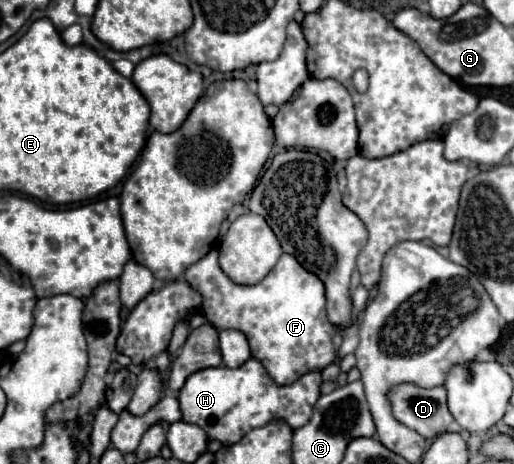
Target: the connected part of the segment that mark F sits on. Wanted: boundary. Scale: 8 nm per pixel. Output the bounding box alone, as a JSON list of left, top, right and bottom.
[185,249,335,385]

